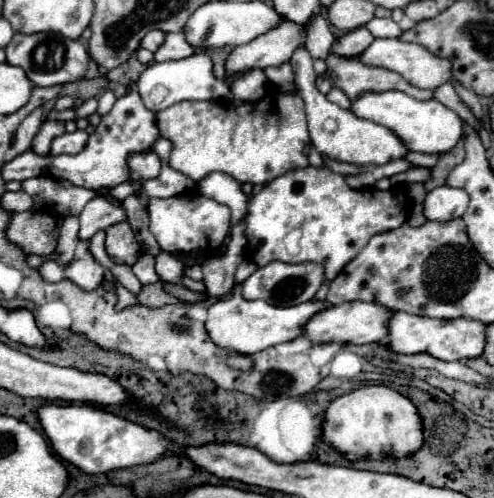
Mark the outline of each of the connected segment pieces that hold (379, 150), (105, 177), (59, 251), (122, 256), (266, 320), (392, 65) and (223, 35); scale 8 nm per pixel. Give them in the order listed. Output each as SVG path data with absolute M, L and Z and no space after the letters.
M305 47L297 49L291 57L291 67L293 67L293 75L295 75L295 85L297 85L297 95L305 101L305 113L307 113L307 127L309 127L309 137L311 137L311 145L325 157L333 159L333 161L341 161L341 163L353 163L359 167L365 165L385 165L393 159L401 159L407 149L405 145L399 141L399 137L395 137L387 127L377 125L373 121L367 119L359 119L357 115L353 115L349 109L341 109L339 105L331 103L315 85L317 75L313 71L313 59L307 53Z
M131 89L125 97L117 99L113 109L101 117L101 123L97 125L97 129L89 135L87 145L83 147L81 153L77 155L35 155L33 151L21 153L15 159L7 161L1 169L1 177L3 181L23 181L29 177L37 177L43 171L51 171L53 177L65 179L77 187L85 187L85 189L113 189L125 181L129 181L131 177L131 169L129 169L129 157L133 153L147 153L151 151L153 143L161 137L159 129L157 129L157 121L155 121L155 113L149 111L139 93L135 89Z
M65 217L65 223L59 231L59 239L57 239L57 247L55 247L57 263L69 265L75 257L77 243L79 243L79 219L77 217Z
M128 222L115 224L105 230L105 248L107 255L115 263L133 265L141 255L141 245L135 239L135 233Z
M233 289L231 297L221 299L207 309L205 329L217 347L239 355L253 355L271 345L297 339L301 335L303 323L325 307L329 307L327 301L307 301L295 307L273 307L261 299L247 301L241 291Z
M375 39L371 43L371 47L359 59L365 61L367 65L395 71L395 73L403 75L411 85L415 85L419 89L431 89L431 91L435 91L439 85L443 85L443 83L447 83L447 81L453 79L453 65L451 65L449 59L433 55L423 45L407 43L407 41L401 41L401 39Z
M213 1L201 5L185 25L183 33L187 35L187 41L195 47L237 47L253 41L261 33L267 33L269 29L275 29L283 23L283 17L265 1Z

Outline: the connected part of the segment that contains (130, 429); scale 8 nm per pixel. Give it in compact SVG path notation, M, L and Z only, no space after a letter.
M45 405L39 409L39 419L53 451L63 461L77 465L85 473L107 473L113 469L143 465L171 453L167 449L167 441L157 431L145 429L91 405Z

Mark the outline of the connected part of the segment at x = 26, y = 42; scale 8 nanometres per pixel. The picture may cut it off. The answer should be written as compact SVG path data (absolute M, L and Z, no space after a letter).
M15 33L11 43L5 47L5 53L7 53L7 63L21 67L35 87L51 87L51 85L79 81L83 79L89 63L87 49L79 41L67 39L57 33L35 33L35 35Z

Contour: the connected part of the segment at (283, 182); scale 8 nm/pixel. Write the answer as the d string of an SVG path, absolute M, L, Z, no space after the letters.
M293 169L273 181L269 181L259 193L255 193L249 201L247 215L245 215L245 237L253 259L259 259L259 267L271 261L285 261L285 263L319 263L325 267L325 281L337 277L337 273L367 245L367 241L391 229L397 229L407 221L409 213L409 197L401 189L389 191L355 191L351 189L343 175L333 173L331 169Z

